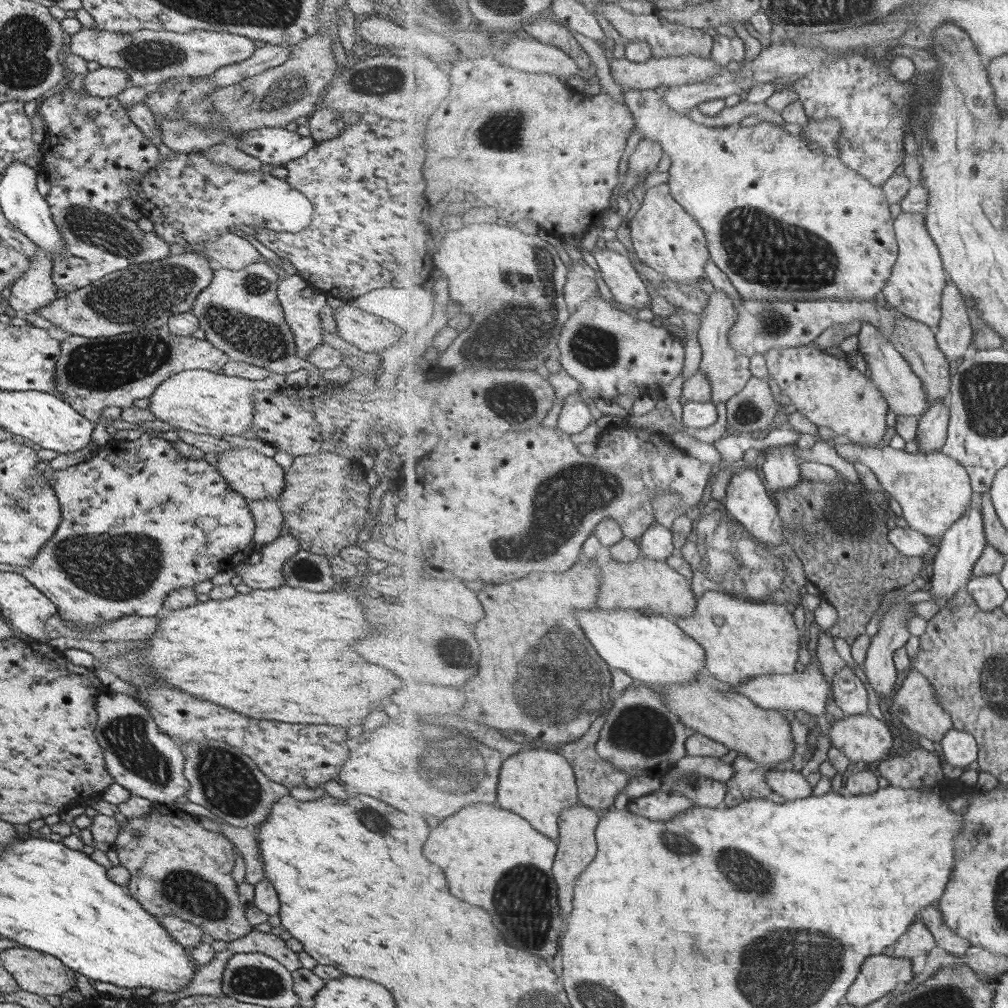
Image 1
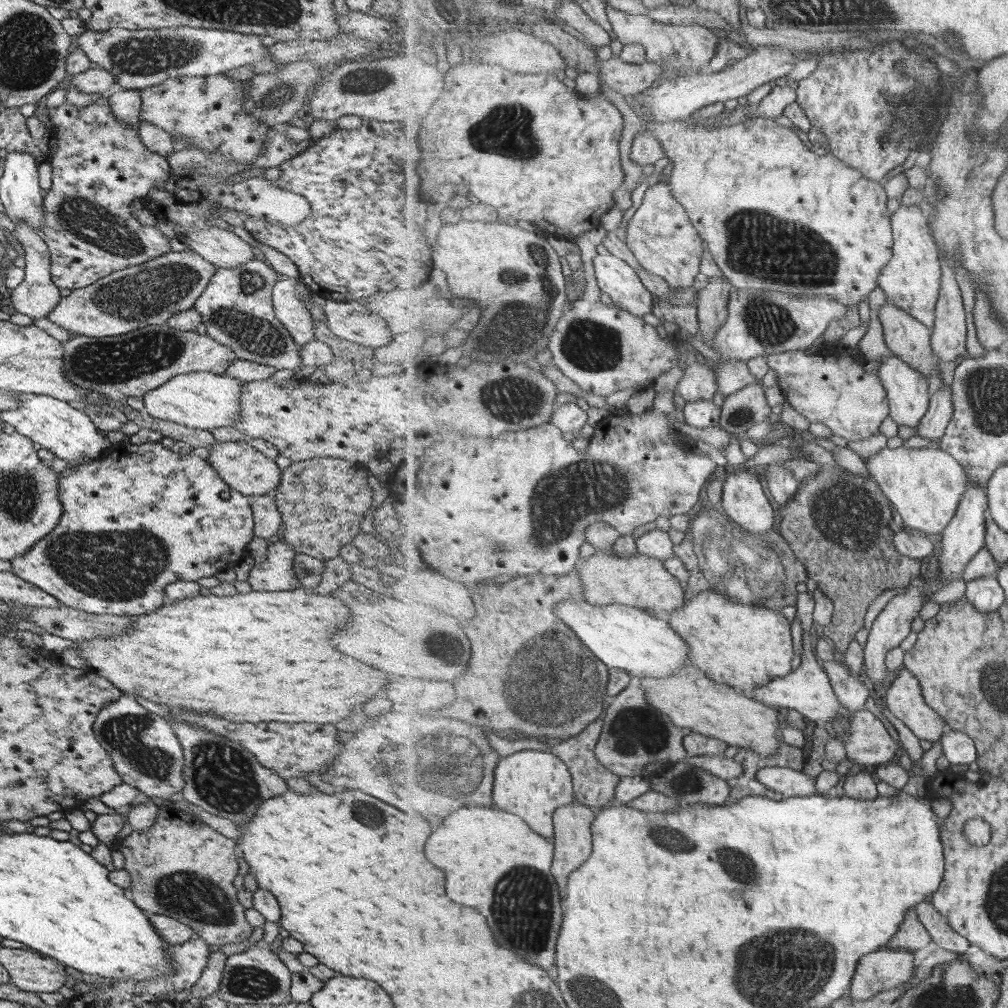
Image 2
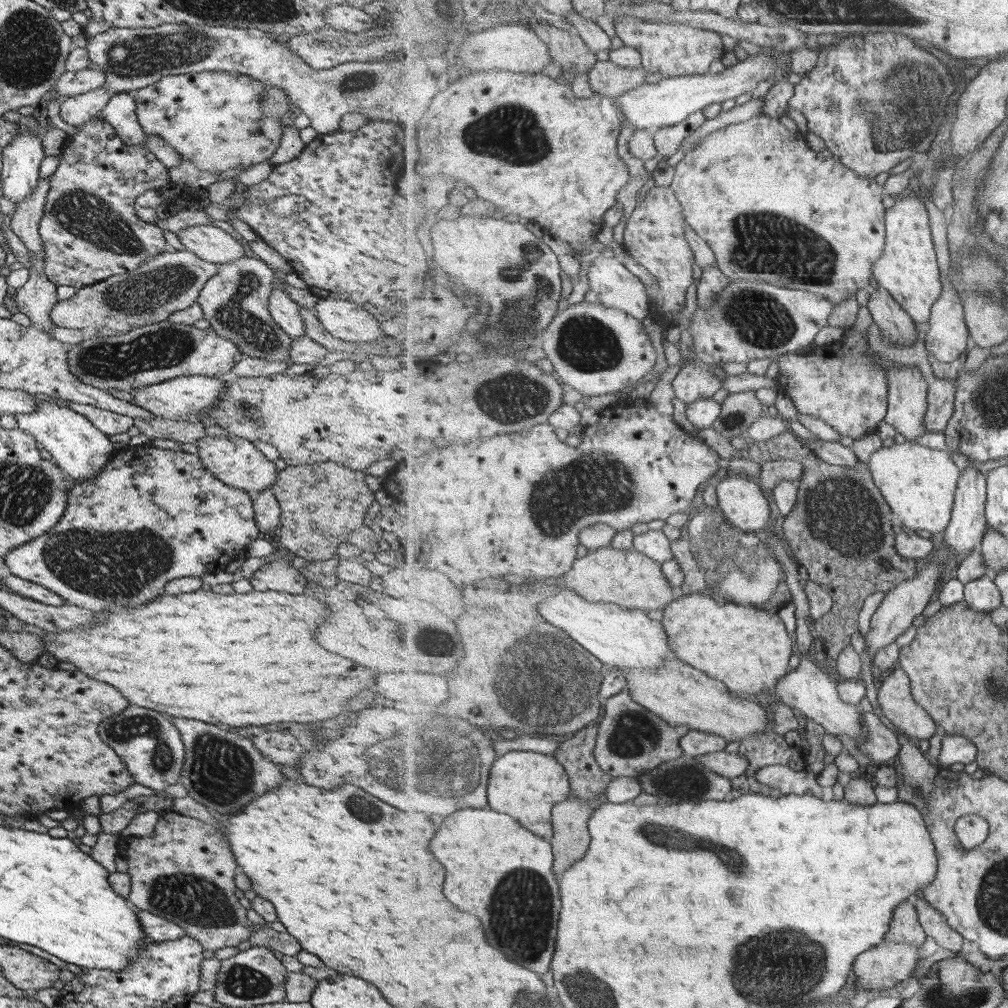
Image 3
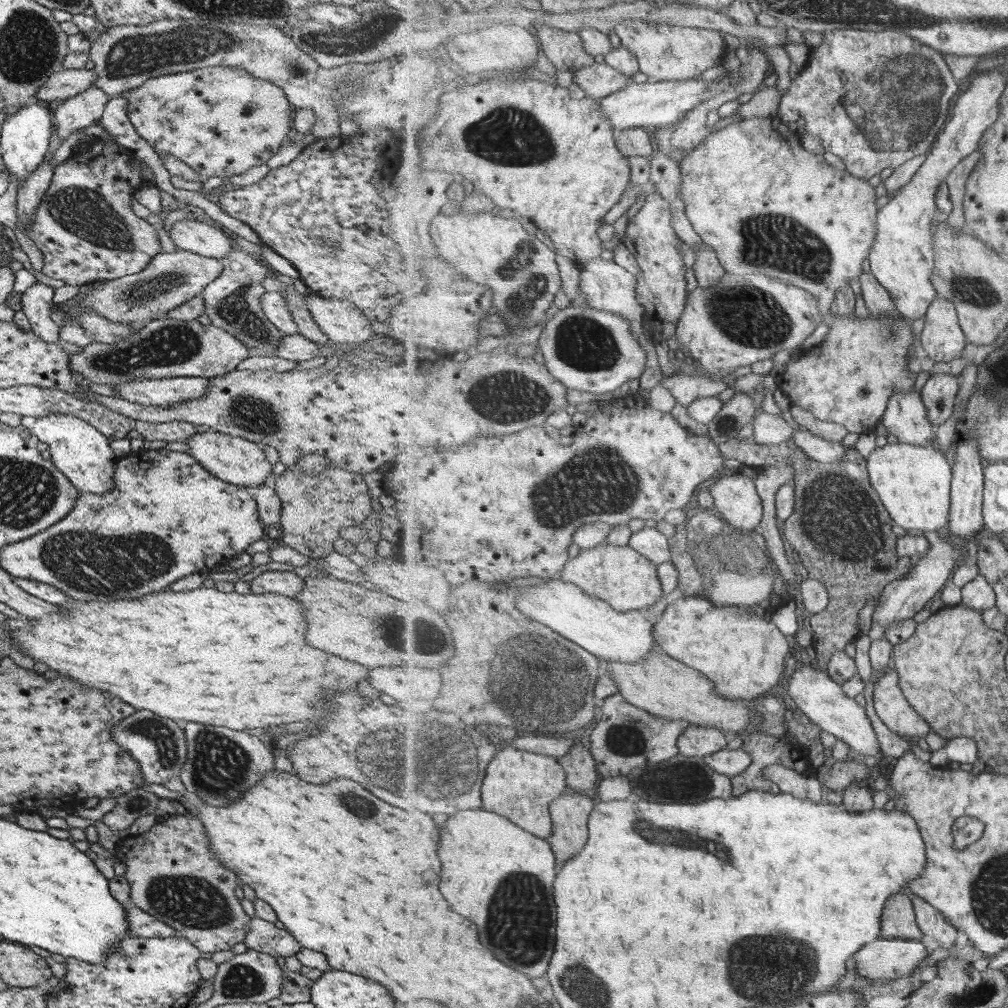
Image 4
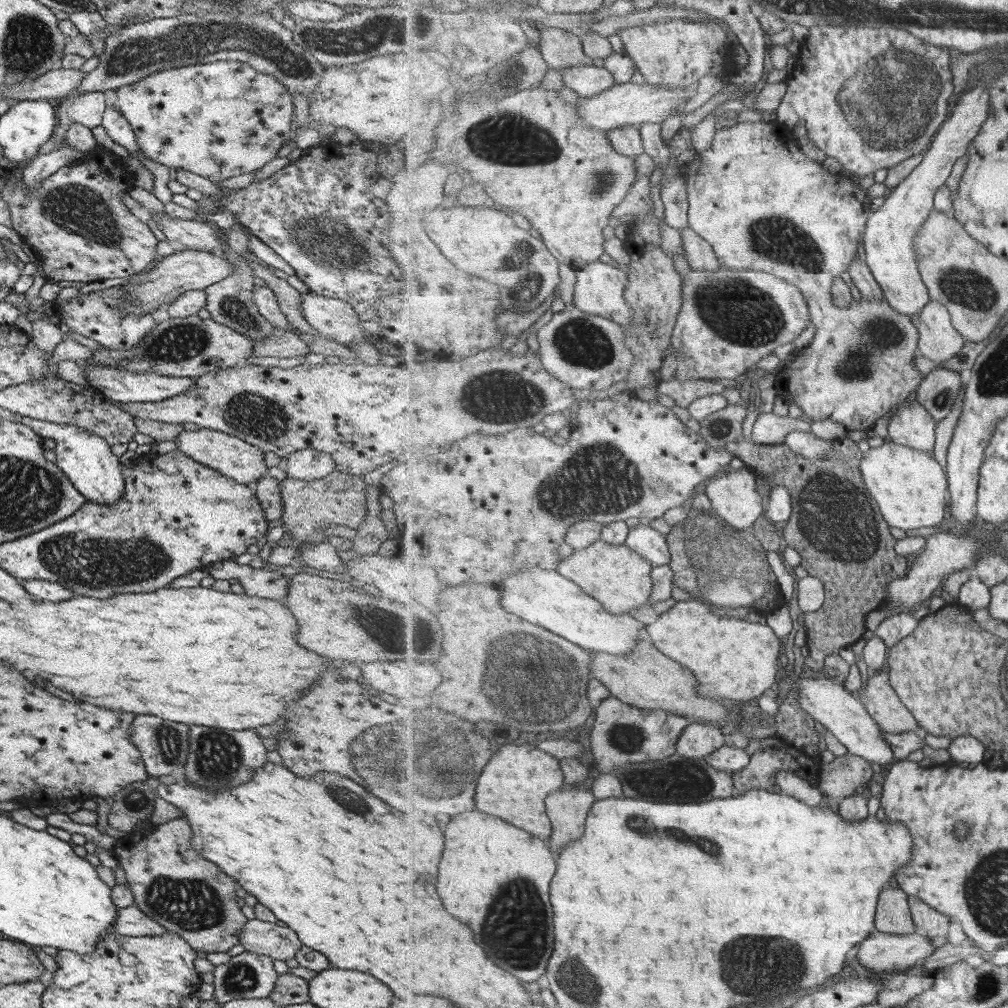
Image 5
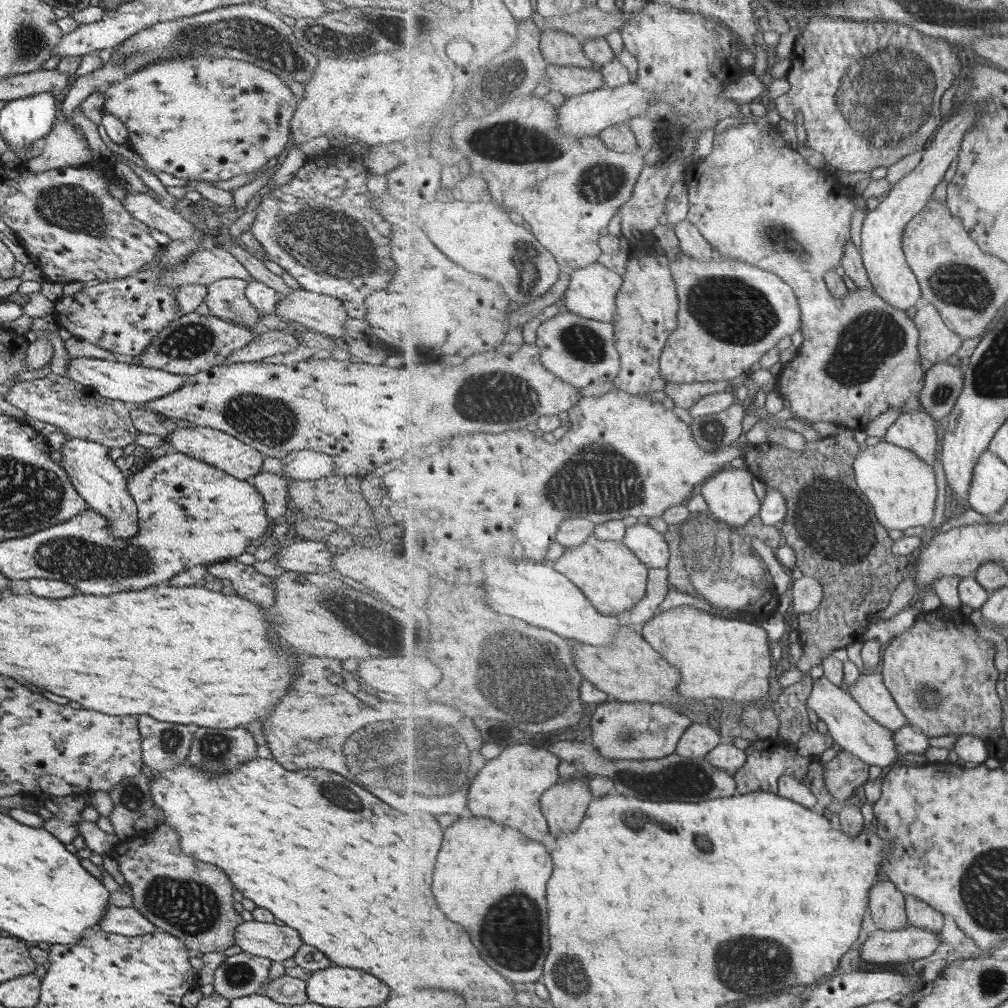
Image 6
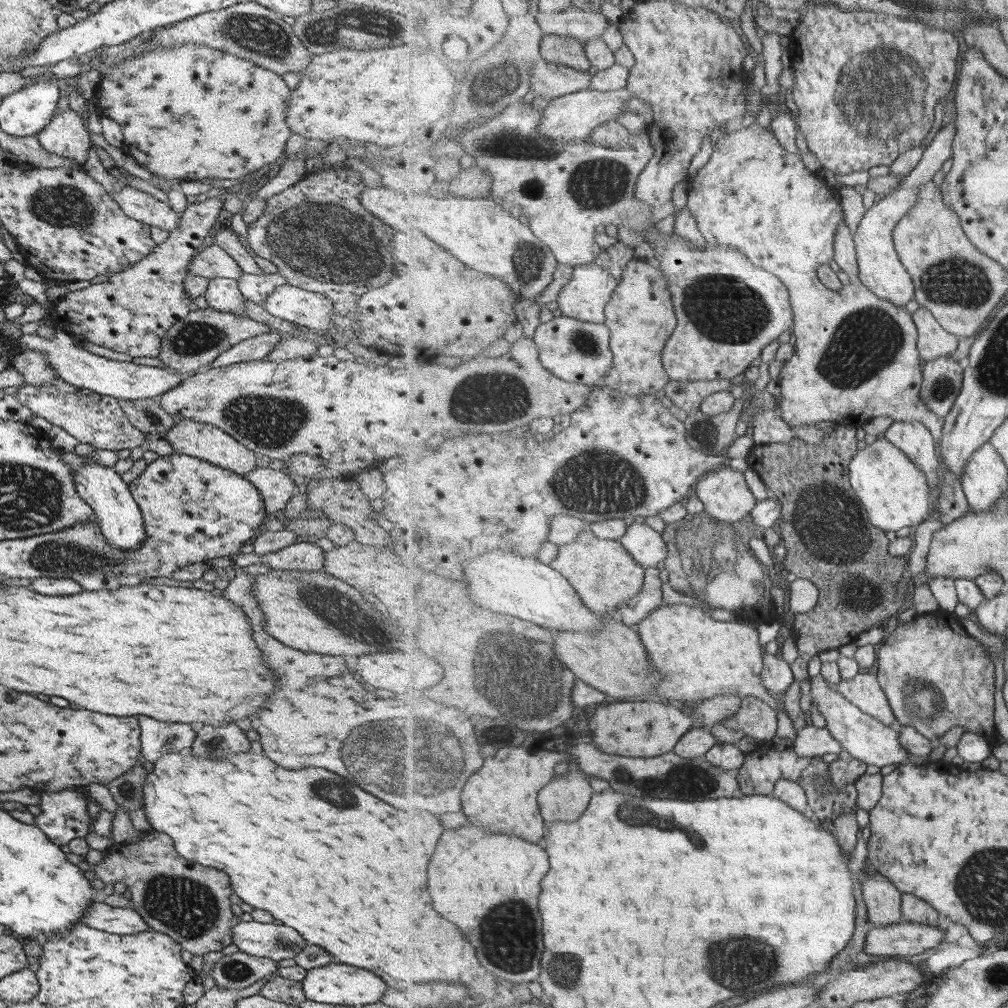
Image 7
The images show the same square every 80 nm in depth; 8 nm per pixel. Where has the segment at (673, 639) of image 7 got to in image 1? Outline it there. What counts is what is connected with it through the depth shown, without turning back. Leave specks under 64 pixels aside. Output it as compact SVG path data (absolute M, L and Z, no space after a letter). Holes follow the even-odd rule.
M709 591L705 593L703 599L697 600L697 611L694 614L688 616L687 618L677 617L675 622L679 624L687 634L690 634L693 638L697 639L697 642L701 643L706 650L706 655L708 656L708 664L706 664L707 672L713 672L715 678L721 680L722 684L729 684L731 686L737 686L741 683L746 683L751 677L762 675L762 674L791 674L795 673L797 670L797 662L799 662L799 650L801 650L801 639L802 631L797 628L797 620L793 616L793 611L789 612L785 604L771 604L767 601L756 601L756 600L746 600L742 598L737 598L734 595L725 594L721 591Z

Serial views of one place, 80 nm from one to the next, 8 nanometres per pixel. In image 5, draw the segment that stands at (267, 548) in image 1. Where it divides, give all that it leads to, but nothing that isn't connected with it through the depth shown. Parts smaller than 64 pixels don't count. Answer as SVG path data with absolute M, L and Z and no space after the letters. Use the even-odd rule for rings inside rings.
M234 560L213 562L207 570L214 579L239 583L247 596L279 600L288 593L288 576L279 571L255 569L237 564Z

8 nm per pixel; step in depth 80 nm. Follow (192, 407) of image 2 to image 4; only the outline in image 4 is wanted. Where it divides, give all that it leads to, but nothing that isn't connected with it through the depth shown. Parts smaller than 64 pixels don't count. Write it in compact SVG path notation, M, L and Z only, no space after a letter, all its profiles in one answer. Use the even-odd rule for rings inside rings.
M175 377L140 378L111 386L119 392L115 396L129 402L165 408L184 400L201 398L209 388L208 384L208 379L203 377Z

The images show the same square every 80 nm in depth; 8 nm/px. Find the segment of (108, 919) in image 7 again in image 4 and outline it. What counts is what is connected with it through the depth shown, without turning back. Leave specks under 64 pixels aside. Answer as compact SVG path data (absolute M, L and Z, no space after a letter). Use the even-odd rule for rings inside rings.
M130 905L125 907L125 912L128 924L127 937L168 938L176 935L175 929L149 916L140 908Z

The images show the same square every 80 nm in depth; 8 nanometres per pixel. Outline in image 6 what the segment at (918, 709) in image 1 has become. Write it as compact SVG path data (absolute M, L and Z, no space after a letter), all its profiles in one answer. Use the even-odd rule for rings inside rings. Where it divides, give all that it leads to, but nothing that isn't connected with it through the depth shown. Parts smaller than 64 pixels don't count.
M864 671L856 684L845 688L867 714L889 730L896 732L909 724L910 720L897 704L881 672Z

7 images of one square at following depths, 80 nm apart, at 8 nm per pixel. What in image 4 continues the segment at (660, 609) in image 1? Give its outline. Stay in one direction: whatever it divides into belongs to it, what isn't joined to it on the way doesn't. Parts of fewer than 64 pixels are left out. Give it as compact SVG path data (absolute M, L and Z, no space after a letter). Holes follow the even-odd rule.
M605 542L591 549L581 549L576 557L569 558L565 568L559 572L559 580L573 582L581 587L589 596L605 600L617 612L627 612L637 609L651 608L653 604L663 600L663 585L658 573L659 565L649 560L644 554L635 550L631 545L617 546Z

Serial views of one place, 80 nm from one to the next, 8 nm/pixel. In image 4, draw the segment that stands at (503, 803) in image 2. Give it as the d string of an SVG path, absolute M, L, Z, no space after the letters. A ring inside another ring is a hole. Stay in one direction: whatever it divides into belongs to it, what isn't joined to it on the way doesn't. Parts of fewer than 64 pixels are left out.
M505 748L496 754L487 770L487 780L483 784L483 808L503 814L521 828L549 840L554 833L551 803L569 790L564 766L557 757Z

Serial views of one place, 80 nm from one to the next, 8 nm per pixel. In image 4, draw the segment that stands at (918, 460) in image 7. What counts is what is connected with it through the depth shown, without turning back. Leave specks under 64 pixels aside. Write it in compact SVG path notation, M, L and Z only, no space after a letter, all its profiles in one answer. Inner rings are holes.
M922 388L897 391L889 401L882 423L890 433L890 439L899 443L929 446L935 438L935 426L928 417Z

